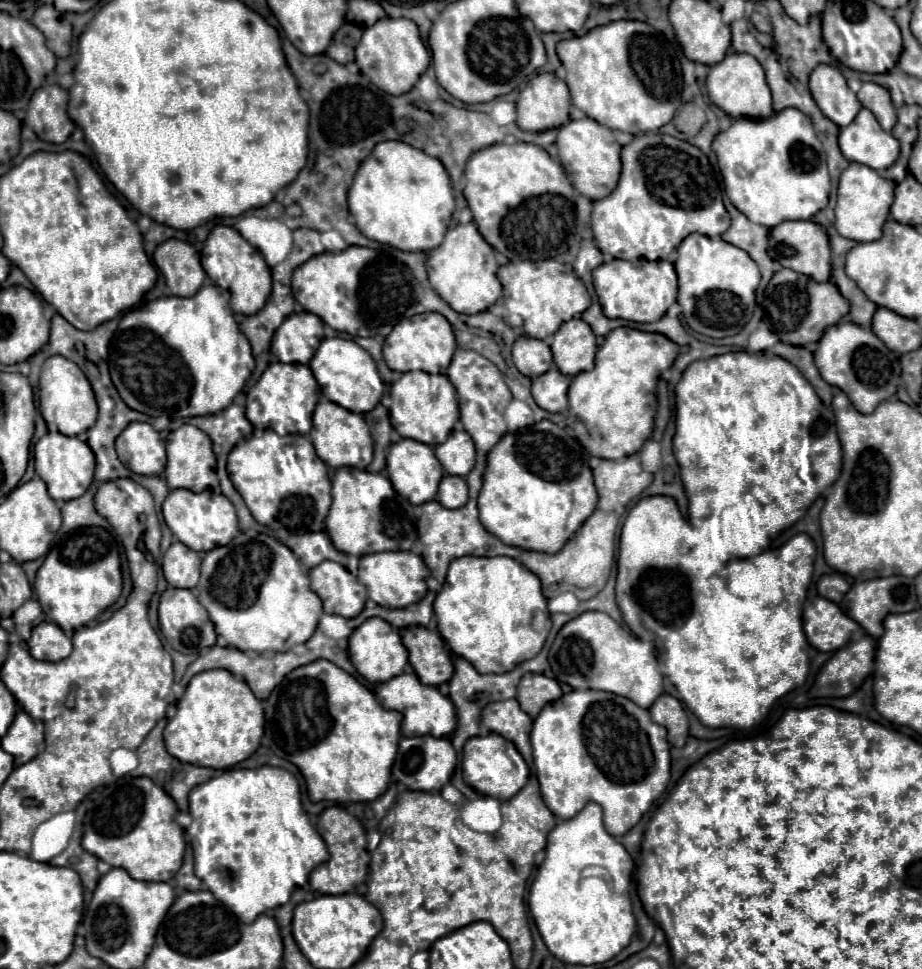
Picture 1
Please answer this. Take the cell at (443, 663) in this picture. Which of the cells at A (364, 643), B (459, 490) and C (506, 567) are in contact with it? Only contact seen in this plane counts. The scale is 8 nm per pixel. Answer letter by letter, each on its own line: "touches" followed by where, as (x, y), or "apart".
A: touches (404, 647)
B: apart
C: touches (445, 642)

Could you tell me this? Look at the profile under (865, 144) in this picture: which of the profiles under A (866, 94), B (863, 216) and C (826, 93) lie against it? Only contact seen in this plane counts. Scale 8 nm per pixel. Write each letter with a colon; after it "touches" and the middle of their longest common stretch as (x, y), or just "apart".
A: touches (876, 119)
B: touches (866, 165)
C: touches (853, 119)

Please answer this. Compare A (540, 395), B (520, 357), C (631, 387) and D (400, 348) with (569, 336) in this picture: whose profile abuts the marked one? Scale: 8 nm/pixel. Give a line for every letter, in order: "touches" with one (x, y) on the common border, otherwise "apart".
A: touches (562, 372)
B: touches (551, 352)
C: touches (593, 365)
D: apart

